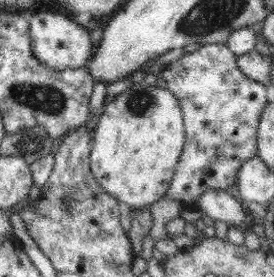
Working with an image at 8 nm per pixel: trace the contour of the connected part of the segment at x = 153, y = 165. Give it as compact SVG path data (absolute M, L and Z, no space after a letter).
M145 82L132 84L131 88L115 96L111 103L105 103L97 117L97 129L90 151L90 168L97 183L130 209L143 209L164 198L185 145L183 114L179 101L171 91L163 87L150 86Z

